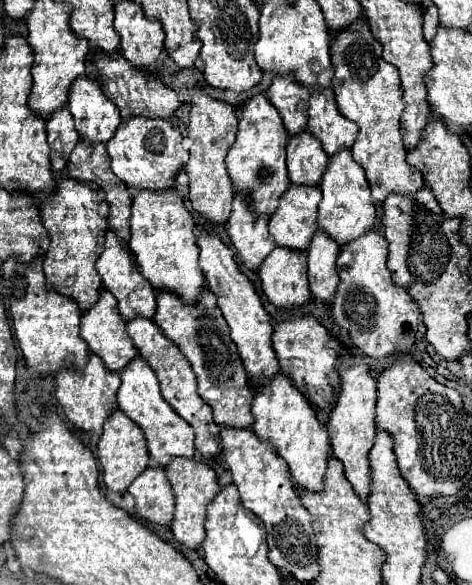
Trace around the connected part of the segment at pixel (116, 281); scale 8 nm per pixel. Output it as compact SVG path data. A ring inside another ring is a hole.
M113 230L105 232L103 254L97 260L95 270L99 272L105 288L117 298L119 314L123 316L123 320L129 320L129 318L135 318L135 316L153 318L153 314L155 314L155 290L153 290L151 282L147 282L147 278L143 278L143 274L137 270L127 242L119 240L119 236Z

